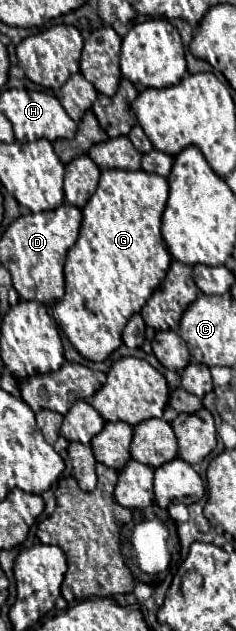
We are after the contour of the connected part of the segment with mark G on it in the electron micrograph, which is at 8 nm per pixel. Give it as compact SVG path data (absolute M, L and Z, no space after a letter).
M109 169L101 173L99 187L83 207L83 223L77 243L69 249L65 261L65 297L53 305L53 317L63 329L71 345L89 361L105 361L119 349L121 331L129 317L139 313L151 293L161 285L171 265L171 255L161 237L161 215L169 197L167 179L147 171L121 171Z

